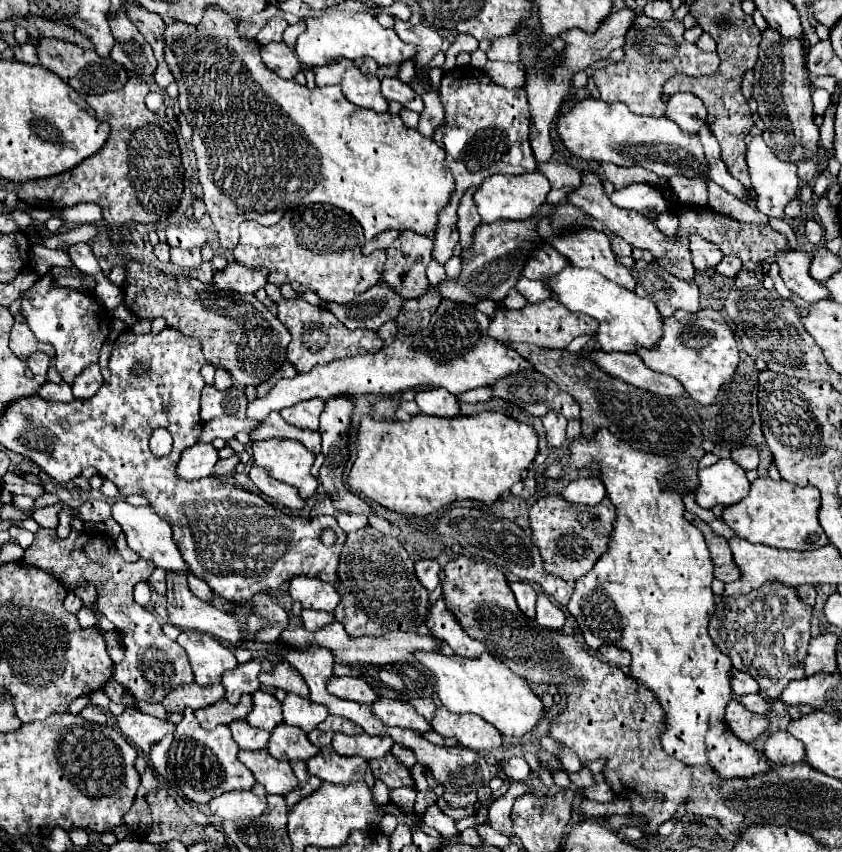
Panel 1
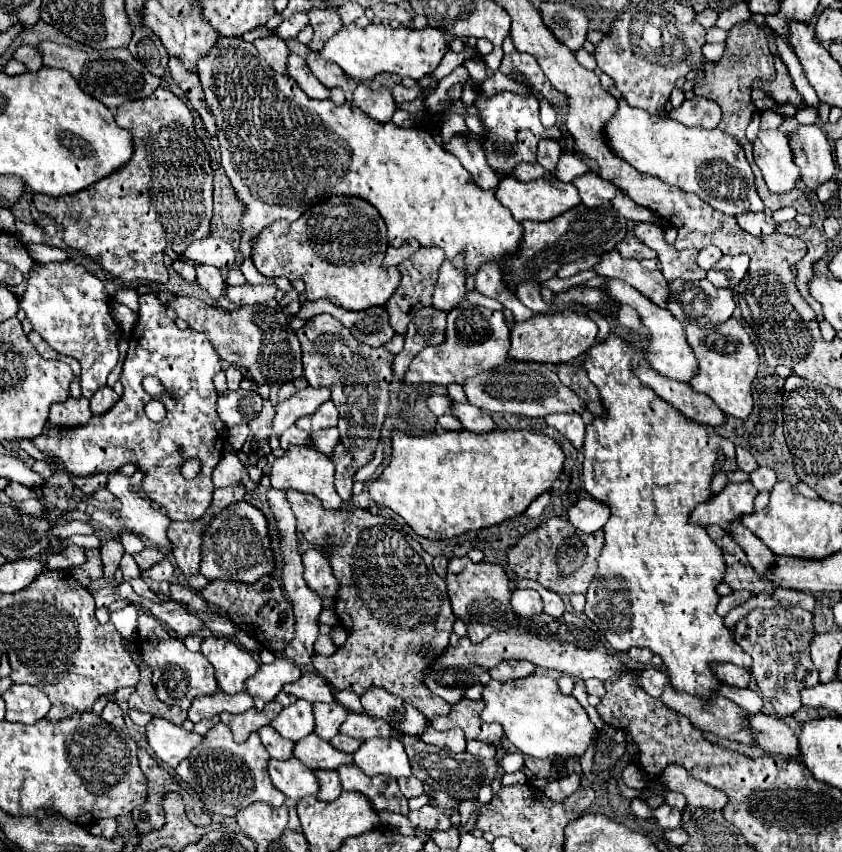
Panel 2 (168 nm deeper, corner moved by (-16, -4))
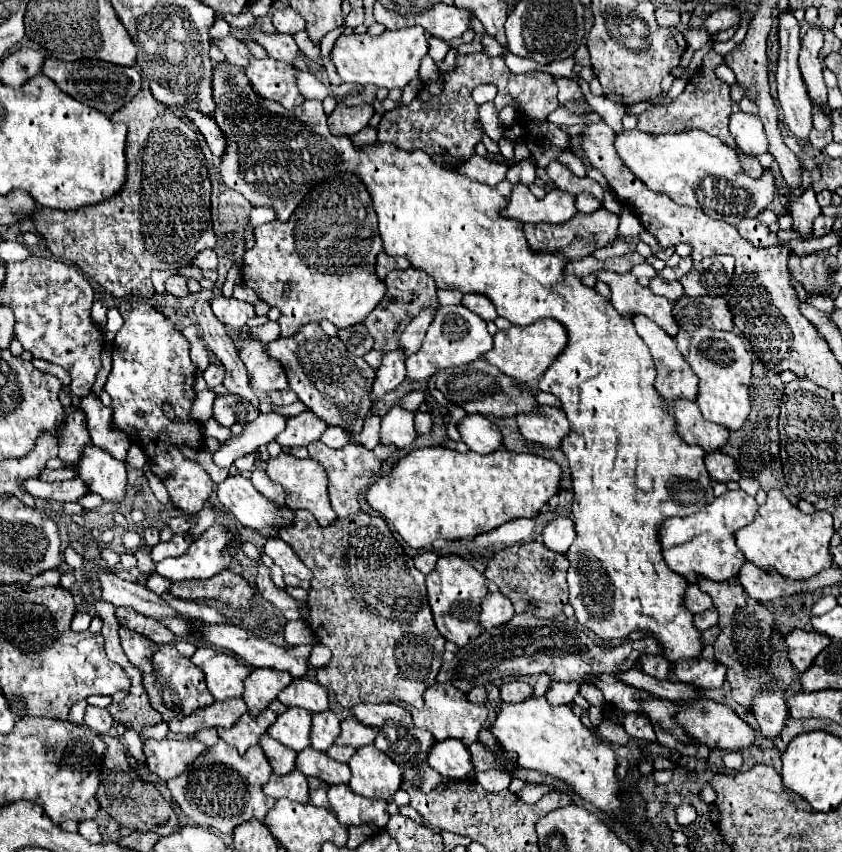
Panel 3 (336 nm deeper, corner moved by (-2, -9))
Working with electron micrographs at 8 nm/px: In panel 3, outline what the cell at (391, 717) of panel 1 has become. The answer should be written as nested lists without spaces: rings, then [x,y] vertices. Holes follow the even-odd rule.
[[[458,739],[436,741],[428,751],[428,761],[448,779],[462,779],[468,771],[472,771],[470,751]]]

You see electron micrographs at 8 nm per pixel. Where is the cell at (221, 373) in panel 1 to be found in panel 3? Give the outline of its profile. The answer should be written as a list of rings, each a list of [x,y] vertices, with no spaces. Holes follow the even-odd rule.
[[[210,365],[204,371],[204,379],[206,379],[206,383],[208,383],[210,389],[222,385],[222,381],[224,381],[224,367],[222,365]]]

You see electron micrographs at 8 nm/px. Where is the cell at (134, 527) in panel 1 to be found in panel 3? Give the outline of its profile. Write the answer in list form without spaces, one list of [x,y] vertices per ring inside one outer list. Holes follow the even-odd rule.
[[[88,445],[84,449],[84,455],[78,463],[78,477],[86,483],[86,487],[92,493],[98,493],[108,503],[118,503],[120,505],[126,499],[126,465],[124,465],[124,461],[114,459],[108,451],[104,451],[96,445]]]

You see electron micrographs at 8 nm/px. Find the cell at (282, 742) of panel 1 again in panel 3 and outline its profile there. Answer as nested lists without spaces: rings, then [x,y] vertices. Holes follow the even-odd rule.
[[[306,747],[296,755],[296,769],[300,773],[304,773],[306,777],[312,775],[312,777],[318,777],[318,779],[326,781],[328,785],[350,781],[348,765],[334,761],[326,753],[316,751],[312,747]]]

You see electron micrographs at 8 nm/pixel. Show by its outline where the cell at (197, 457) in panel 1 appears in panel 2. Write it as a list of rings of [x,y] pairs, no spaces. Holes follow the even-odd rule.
[[[224,452],[224,456],[220,458],[218,466],[214,468],[212,480],[214,480],[214,486],[218,486],[218,488],[244,484],[246,492],[256,492],[258,490],[258,484],[250,480],[250,476],[246,472],[246,466],[240,464],[236,454],[230,454],[230,452]]]

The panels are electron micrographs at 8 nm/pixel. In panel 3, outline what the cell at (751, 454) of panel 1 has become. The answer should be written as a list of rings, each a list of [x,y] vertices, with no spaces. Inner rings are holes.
[[[710,451],[706,455],[706,467],[714,481],[738,481],[740,479],[734,459],[730,455],[724,455],[722,451],[714,451],[714,453]]]

